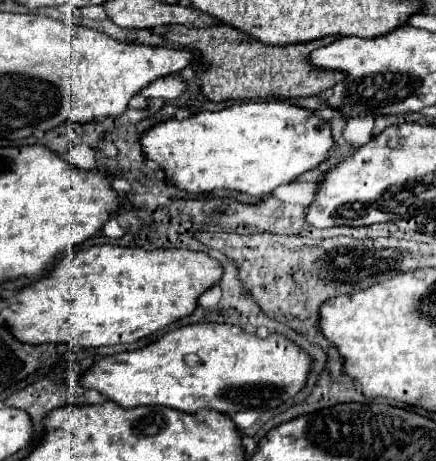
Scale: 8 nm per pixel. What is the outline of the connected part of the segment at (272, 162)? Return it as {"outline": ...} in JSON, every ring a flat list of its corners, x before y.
{"outline":[[245,102,245,104,235,104,235,106,229,106,229,108,217,110,217,112,199,112,199,114,193,114,193,116,185,118,185,120,171,118,171,120,159,122,159,124,151,126,149,130,145,130,139,136,139,144,141,144,141,150,143,150,145,158,147,160,155,160,163,168,167,184,175,186,177,190,183,190,183,192,189,192,189,194,207,194,207,192,213,192,213,190,233,190,233,192,243,192,243,194,249,194,249,196,267,196,277,186,289,184,299,174,303,174,303,172,319,166,329,156,329,150,333,146,333,138,331,138,331,130,329,130,327,122,321,120,321,118,317,118,311,110,305,110,305,108,287,104,287,102]]}

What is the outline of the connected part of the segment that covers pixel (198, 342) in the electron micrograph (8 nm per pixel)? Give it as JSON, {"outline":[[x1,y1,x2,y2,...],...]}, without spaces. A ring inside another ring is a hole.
{"outline":[[207,322,207,324,189,324,177,330,169,330,155,342,133,352,103,356,89,370,85,370,77,382,83,388,101,392,105,398,113,400,123,408,169,406,181,412,197,412,201,408,211,408,221,414,233,414,239,410,263,412,263,408,271,410,281,406,303,388,309,368,311,368,309,356,281,334,269,334,267,338,259,338,231,324]]}

